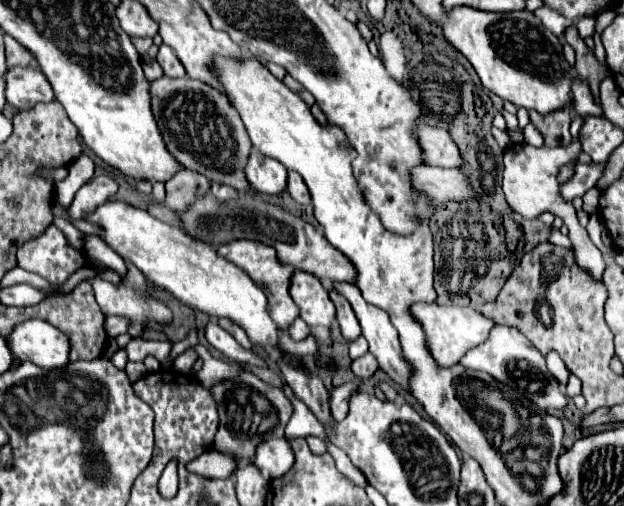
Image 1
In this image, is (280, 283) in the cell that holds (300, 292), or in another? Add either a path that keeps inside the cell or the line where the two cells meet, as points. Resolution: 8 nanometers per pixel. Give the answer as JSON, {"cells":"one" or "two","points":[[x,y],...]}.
{"cells":"two","points":[[296,270],[292,276],[290,296],[299,308],[299,316]]}

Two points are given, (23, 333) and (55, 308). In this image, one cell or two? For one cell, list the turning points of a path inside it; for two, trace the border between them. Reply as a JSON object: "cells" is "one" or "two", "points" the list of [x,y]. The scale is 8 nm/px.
{"cells":"two","points":[[33,315],[48,321],[52,326],[55,326],[69,336],[69,341],[71,341],[71,361]]}

